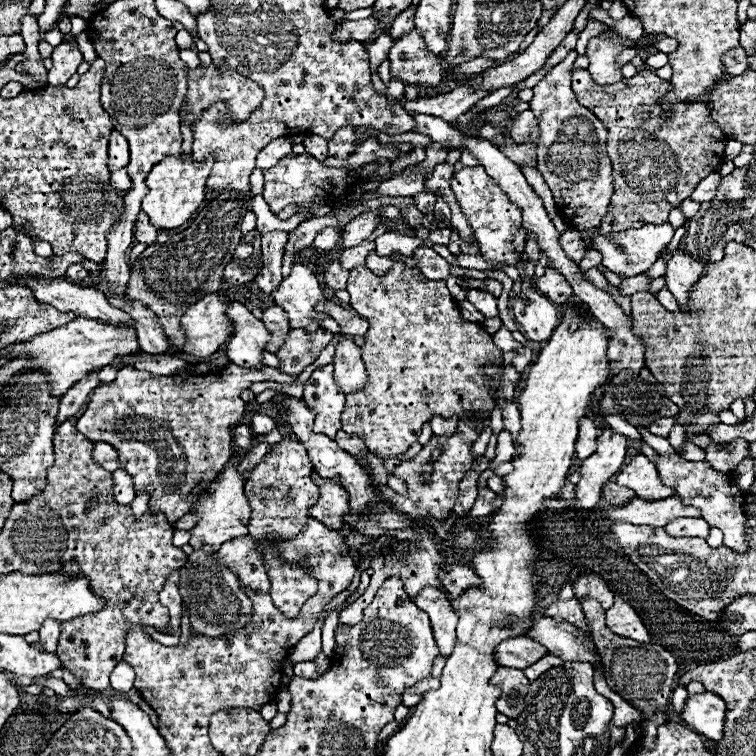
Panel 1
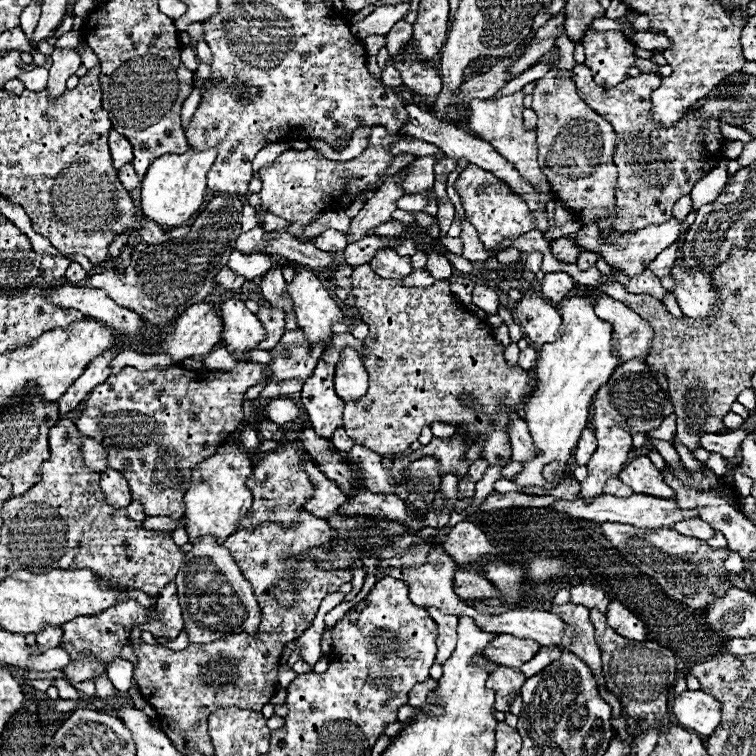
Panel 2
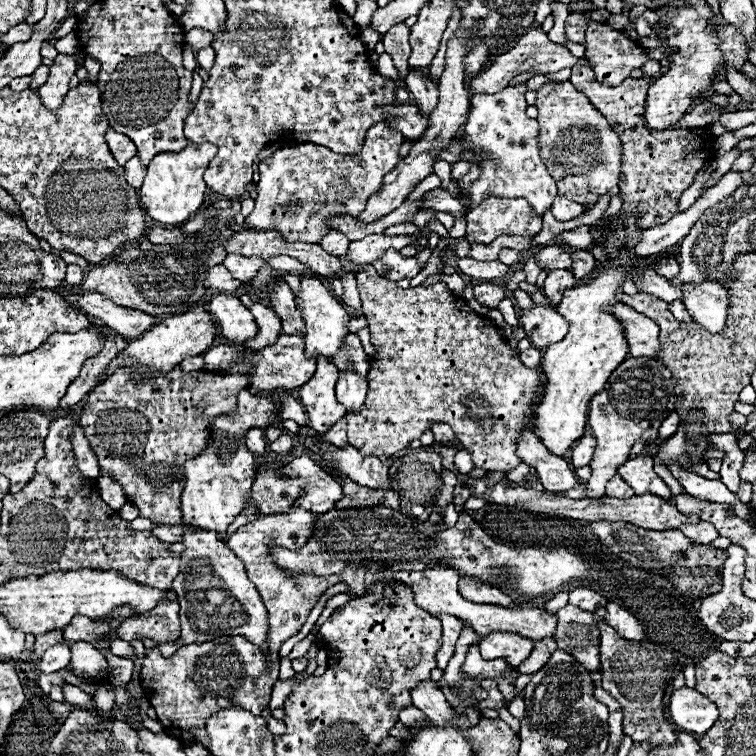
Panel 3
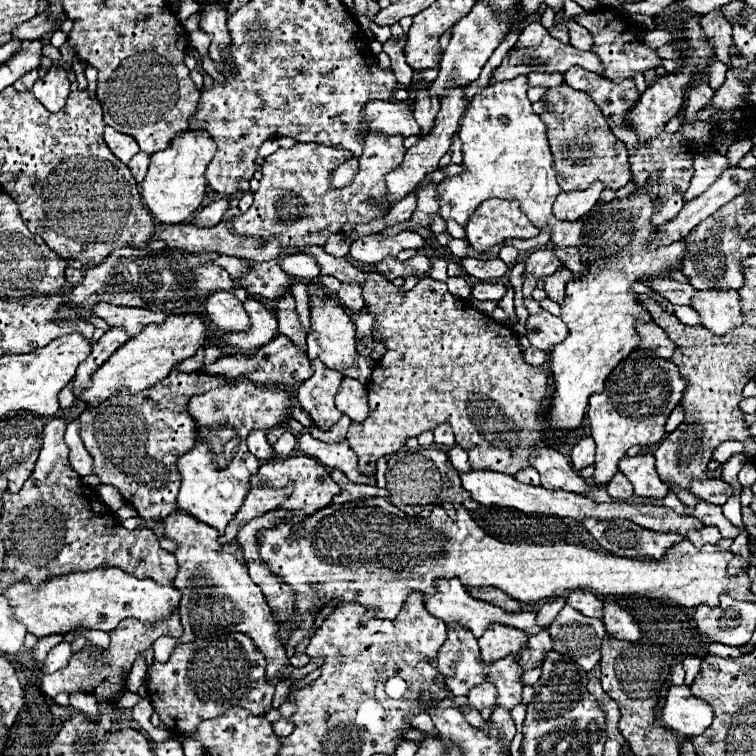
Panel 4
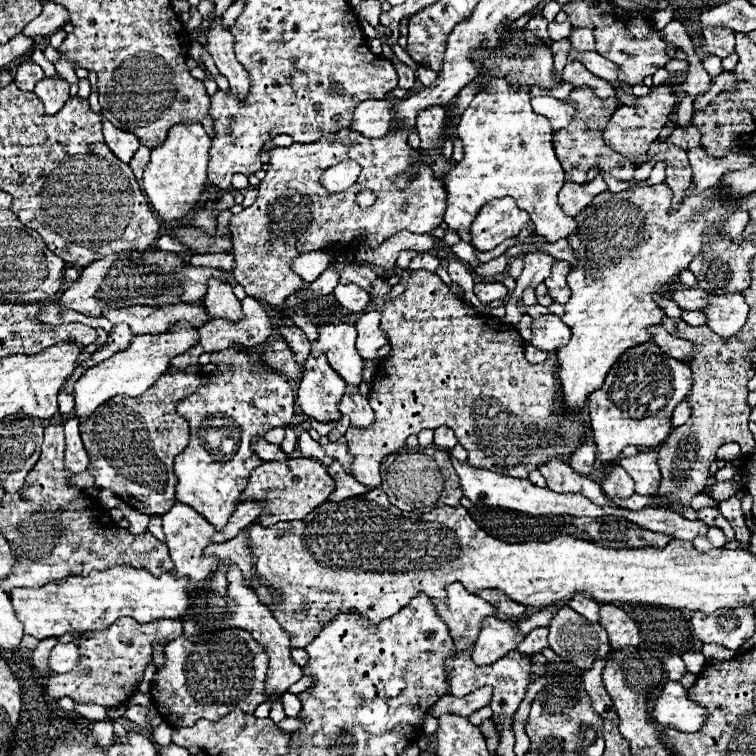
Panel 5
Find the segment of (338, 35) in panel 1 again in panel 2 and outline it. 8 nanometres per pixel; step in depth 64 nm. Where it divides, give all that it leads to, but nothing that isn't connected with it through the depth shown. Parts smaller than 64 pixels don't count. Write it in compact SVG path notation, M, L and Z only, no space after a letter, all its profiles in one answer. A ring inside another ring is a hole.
M410 2L398 6L380 6L362 22L350 22L352 36L364 40L370 34L388 34L388 30L410 12Z

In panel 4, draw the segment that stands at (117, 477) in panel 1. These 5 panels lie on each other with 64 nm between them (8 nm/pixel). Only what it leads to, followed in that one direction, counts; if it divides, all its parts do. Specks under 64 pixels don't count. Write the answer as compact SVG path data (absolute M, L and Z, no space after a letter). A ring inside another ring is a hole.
M98 484L96 490L98 490L98 496L102 498L102 502L104 502L110 510L118 510L120 506L126 504L124 498L122 498L122 494L120 494L114 486L110 486L110 484Z

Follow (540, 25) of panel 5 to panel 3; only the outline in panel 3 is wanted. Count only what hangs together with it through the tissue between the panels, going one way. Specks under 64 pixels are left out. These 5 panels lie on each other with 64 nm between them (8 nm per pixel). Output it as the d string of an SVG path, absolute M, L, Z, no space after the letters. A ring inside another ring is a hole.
M532 28L532 32L526 32L512 50L508 50L506 54L500 54L496 58L496 62L486 72L480 72L476 78L468 80L468 92L472 96L476 96L476 94L494 94L494 92L500 92L502 88L506 88L510 84L510 80L514 76L522 74L522 72L540 70L544 74L552 74L552 72L558 72L562 68L572 68L574 64L588 66L588 60L586 58L574 58L568 48L550 42L546 32L542 32L540 28Z

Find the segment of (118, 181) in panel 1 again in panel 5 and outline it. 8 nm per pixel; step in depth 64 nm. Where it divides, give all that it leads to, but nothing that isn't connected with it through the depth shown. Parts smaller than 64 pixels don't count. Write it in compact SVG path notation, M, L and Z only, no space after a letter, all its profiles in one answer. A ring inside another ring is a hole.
M140 146L140 148L138 148L138 152L134 154L132 162L130 162L130 168L132 168L132 172L134 172L134 176L136 176L138 180L142 180L142 172L144 172L144 168L146 168L148 160L150 160L150 148Z

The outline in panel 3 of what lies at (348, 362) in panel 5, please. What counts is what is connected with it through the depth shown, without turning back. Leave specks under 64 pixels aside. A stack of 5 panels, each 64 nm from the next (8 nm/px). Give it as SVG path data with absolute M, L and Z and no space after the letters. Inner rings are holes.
M300 276L300 290L296 292L296 306L302 314L304 326L306 326L306 348L308 356L322 356L330 358L338 354L342 348L342 338L348 334L346 324L350 322L350 316L346 314L344 306L330 294L330 290L314 276Z

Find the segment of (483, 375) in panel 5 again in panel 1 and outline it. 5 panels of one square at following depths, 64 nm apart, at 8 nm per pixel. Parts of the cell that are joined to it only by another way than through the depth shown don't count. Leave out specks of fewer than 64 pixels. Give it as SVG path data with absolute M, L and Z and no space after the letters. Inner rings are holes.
M400 262L394 264L386 276L376 276L364 266L350 270L346 290L350 294L350 306L370 322L370 328L366 344L362 346L368 378L360 392L346 394L346 410L342 414L344 432L360 436L372 454L386 458L406 452L432 416L480 412L482 422L488 418L488 412L494 410L494 390L490 386L500 386L502 378L484 380L480 370L486 362L500 358L502 350L494 346L492 336L486 334L480 324L460 320L456 300L450 296L444 282L428 280L418 268Z

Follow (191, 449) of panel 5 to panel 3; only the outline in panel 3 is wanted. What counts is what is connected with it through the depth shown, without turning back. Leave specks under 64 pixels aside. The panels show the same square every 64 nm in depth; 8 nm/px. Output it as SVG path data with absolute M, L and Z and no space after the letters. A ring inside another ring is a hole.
M248 388L238 394L236 414L218 416L212 420L214 436L208 448L186 462L186 486L182 490L182 522L196 530L212 530L226 534L232 520L250 504L250 486L256 476L254 454L244 444L248 428L266 428L276 418L276 400L270 396L252 396Z

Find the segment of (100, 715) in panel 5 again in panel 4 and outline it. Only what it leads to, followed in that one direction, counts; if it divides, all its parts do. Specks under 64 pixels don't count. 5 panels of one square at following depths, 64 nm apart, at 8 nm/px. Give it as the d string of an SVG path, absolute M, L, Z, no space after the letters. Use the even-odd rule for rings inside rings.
M72 692L72 694L70 694L70 704L72 704L78 712L82 712L82 714L86 714L86 716L90 716L90 718L96 718L96 716L100 714L100 712L98 712L96 698L94 698L92 694Z

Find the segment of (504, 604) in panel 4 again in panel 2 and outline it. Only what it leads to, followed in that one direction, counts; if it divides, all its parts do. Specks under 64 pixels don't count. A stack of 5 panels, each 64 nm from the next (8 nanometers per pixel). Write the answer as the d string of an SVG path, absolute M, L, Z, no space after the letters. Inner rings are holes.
M456 570L454 572L454 592L462 600L468 598L496 598L498 592L492 584L476 570Z

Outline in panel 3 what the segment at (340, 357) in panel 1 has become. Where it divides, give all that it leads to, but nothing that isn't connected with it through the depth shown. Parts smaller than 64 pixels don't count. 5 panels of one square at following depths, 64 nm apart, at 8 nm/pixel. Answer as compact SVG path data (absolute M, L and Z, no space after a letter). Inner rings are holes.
M352 368L346 372L340 372L340 378L336 382L336 398L340 404L346 406L346 410L360 410L364 404L368 392L368 380L366 376L360 376Z

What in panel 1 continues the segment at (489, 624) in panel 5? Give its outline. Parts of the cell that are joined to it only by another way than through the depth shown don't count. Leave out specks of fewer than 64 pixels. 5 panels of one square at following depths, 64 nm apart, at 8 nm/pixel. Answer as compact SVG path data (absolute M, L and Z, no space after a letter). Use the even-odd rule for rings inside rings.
M522 636L522 638L504 640L496 650L496 660L500 666L524 670L524 668L536 664L546 654L548 654L548 650L540 642Z

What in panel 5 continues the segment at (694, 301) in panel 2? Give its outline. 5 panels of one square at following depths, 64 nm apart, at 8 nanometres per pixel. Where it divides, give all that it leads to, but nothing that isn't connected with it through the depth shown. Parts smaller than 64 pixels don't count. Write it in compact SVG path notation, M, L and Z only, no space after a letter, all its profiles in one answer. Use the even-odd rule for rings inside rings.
M724 294L724 296L708 296L708 306L702 310L706 314L706 324L720 336L728 338L740 332L746 324L748 304L742 294Z

